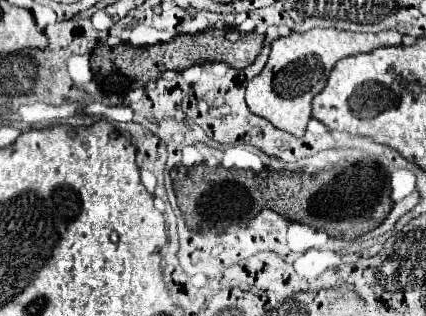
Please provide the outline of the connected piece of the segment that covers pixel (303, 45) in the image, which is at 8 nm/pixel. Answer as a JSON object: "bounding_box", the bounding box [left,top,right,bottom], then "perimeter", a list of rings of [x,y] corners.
{"bounding_box":[247,29,401,137],"perimeter":[[[311,29],[307,33],[291,33],[289,37],[271,43],[269,61],[263,71],[247,85],[247,107],[251,113],[267,119],[277,129],[301,137],[311,119],[311,101],[327,83],[333,65],[349,55],[369,53],[377,47],[401,45],[401,33],[353,33],[339,29]]]}

